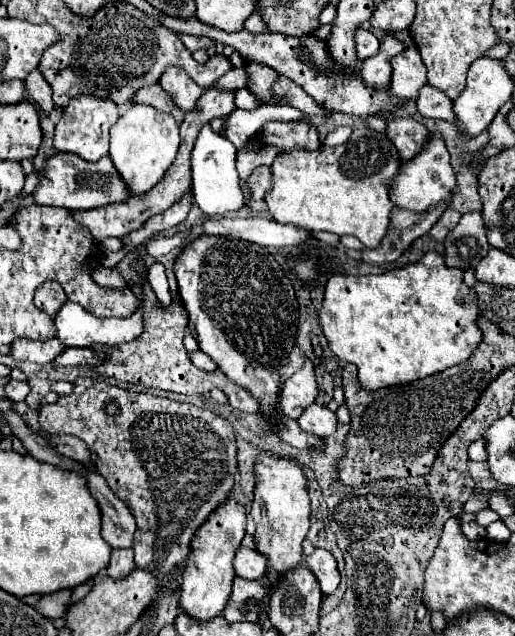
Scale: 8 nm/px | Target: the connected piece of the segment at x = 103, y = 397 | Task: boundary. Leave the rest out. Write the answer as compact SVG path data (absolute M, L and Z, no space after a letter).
M79 377L73 385L75 389L71 395L59 397L57 403L45 405L39 411L39 425L51 435L67 433L87 443L97 471L107 479L111 491L127 503L137 521L133 543L135 565L157 571L157 575L167 575L173 567L185 561L195 531L221 503L225 503L225 499L229 499L229 493L235 487L239 465L235 429L227 419L189 403L143 391L127 391L91 377Z

